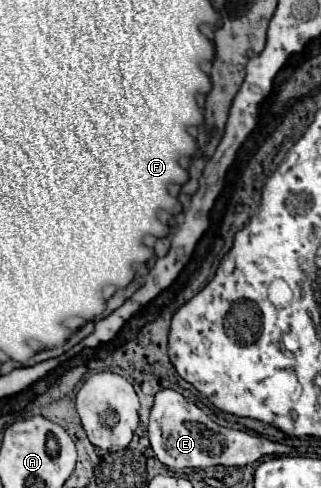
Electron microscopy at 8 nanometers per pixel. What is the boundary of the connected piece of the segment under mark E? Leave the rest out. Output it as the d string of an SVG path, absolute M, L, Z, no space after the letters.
M165 389L155 395L155 405L149 417L149 441L153 443L155 457L174 472L184 468L205 469L216 465L241 467L255 463L267 455L280 456L291 451L289 446L256 433L215 425L205 415L205 411L201 411L197 405L193 405L193 401L185 399L173 389Z

